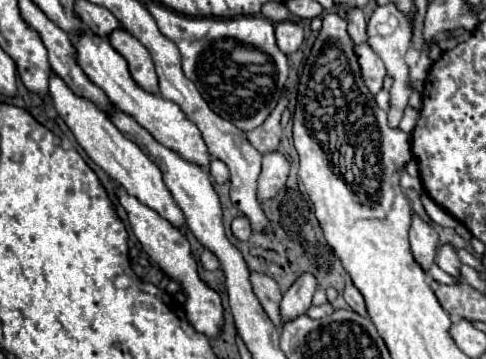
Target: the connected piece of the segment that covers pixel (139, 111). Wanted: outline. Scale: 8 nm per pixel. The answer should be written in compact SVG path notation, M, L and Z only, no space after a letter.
M80 32L80 34L72 36L72 46L76 50L76 62L82 68L82 72L90 78L90 82L94 82L96 86L100 86L106 92L108 100L120 112L132 116L160 144L178 152L182 158L186 158L194 164L200 164L200 166L210 164L210 154L206 152L206 144L202 144L202 136L198 136L198 128L194 128L194 124L190 124L190 120L186 120L186 116L182 116L182 110L174 102L162 100L162 96L158 96L158 94L142 92L142 88L138 88L138 84L134 84L134 80L130 80L126 60L122 60L122 56L118 56L118 52L114 52L114 48L110 48L110 42L106 38L100 38L92 32Z

